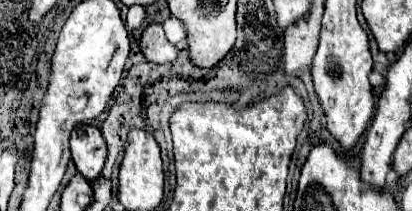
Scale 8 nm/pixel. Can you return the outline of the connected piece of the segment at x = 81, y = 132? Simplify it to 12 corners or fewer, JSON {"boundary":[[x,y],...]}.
{"boundary":[[79,125],[71,133],[77,171],[97,179],[107,161],[99,127]]}

